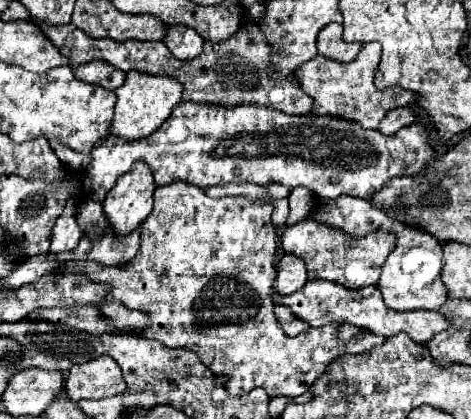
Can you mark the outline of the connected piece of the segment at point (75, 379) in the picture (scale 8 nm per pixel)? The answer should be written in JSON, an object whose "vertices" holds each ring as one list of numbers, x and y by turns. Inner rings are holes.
{"vertices":[[106,355,74,365,68,371,68,379,64,387,72,401,106,399,106,397,122,395,126,391,126,383,118,363]]}

